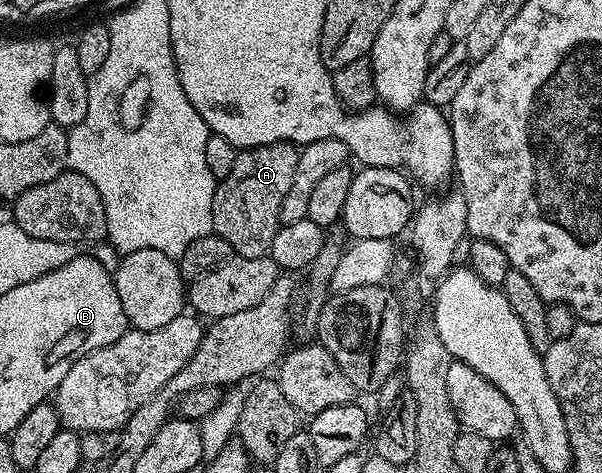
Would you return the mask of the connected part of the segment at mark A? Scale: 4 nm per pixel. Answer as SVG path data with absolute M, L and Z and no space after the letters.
M291 142L250 146L237 153L230 176L219 179L212 205L212 229L230 244L233 255L263 258L271 251L274 236L281 227L282 200L290 192L299 155L299 149Z

